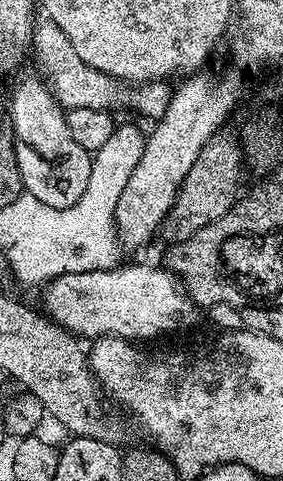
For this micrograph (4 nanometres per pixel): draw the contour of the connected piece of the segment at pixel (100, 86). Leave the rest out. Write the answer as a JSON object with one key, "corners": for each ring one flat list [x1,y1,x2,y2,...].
{"corners":[[43,20,34,27,33,35,33,54,39,57,39,62,43,65,41,71,47,86,51,89,51,94,59,101,64,111,73,108,101,108,102,110,111,110,111,86,113,80,107,74,97,72,97,68,89,68,73,52,73,44,65,36,65,32,57,27,50,20]]}

